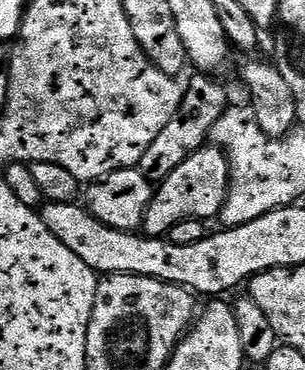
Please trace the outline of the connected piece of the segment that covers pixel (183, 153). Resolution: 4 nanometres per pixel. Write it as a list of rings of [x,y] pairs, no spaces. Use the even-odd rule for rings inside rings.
[[[194,76],[190,83],[185,83],[182,96],[182,109],[179,110],[172,120],[168,120],[168,125],[164,127],[164,132],[152,140],[152,148],[144,152],[144,156],[138,161],[137,170],[152,184],[163,182],[188,156],[192,156],[210,142],[210,133],[216,125],[216,120],[224,116],[228,107],[226,100],[226,90],[218,82],[213,82],[210,76]]]

